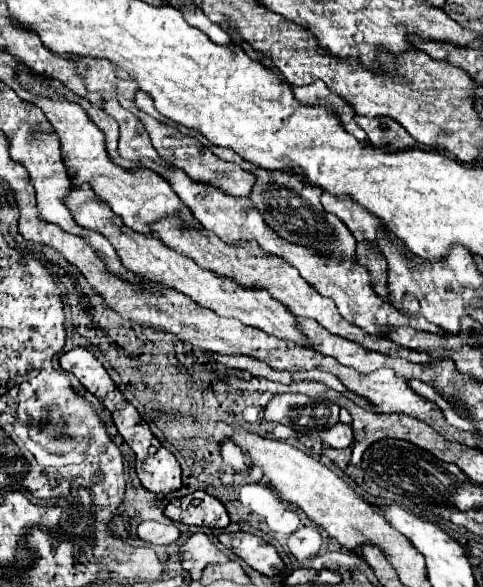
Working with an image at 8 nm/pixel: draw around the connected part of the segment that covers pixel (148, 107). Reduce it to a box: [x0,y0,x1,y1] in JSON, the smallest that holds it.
[135,90,161,120]

